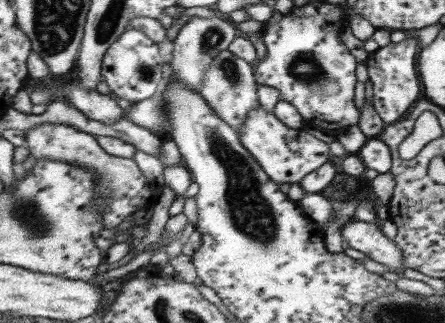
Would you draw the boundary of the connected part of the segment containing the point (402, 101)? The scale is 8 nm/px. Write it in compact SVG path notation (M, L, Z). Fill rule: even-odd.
M409 31L407 37L399 43L391 43L378 47L364 61L368 80L372 86L372 107L385 125L390 125L403 118L421 98L421 86L416 71L416 56L418 38L414 31Z

